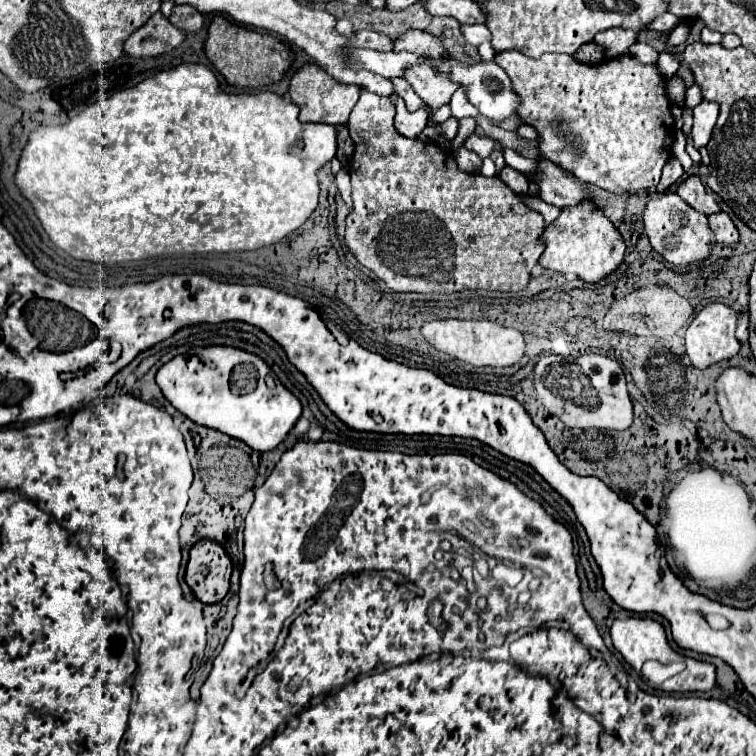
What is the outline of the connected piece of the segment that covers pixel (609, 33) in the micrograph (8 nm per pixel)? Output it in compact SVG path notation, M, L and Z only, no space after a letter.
M610 28L595 36L595 44L605 48L605 58L617 58L629 53L630 46L637 40L637 33L623 28Z

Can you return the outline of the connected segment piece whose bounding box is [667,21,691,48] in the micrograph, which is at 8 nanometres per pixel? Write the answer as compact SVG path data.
M682 21L671 33L669 37L669 41L667 44L667 48L670 48L672 46L677 46L680 44L683 44L690 31L690 25L686 21Z

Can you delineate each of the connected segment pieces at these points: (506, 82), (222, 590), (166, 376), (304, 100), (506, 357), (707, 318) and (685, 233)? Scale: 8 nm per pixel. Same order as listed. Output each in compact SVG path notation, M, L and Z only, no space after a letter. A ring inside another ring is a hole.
M451 60L451 62L435 62L435 66L439 70L443 70L445 74L451 76L451 80L459 82L463 88L467 88L467 98L471 100L471 104L475 104L479 108L479 112L495 122L503 122L507 118L517 116L517 110L521 106L521 98L515 94L515 90L511 88L511 80L507 78L507 72L497 66L495 62L481 62L481 64L465 64L459 60Z
M199 540L191 548L191 558L187 564L185 582L193 594L203 604L217 604L225 598L231 578L231 558L225 554L223 546L213 540ZM203 544L203 548L201 548ZM209 546L209 548L205 548ZM215 546L215 548L211 548Z
M207 346L207 350L203 350L203 358L199 356L189 356L189 358L183 358L183 356L175 356L173 360L169 360L167 364L163 364L159 370L157 370L157 384L163 392L163 396L181 412L185 414L187 418L191 418L195 424L201 424L201 426L207 426L207 428L217 428L241 442L245 442L247 446L251 446L253 450L259 450L259 452L267 452L267 450L273 450L277 448L285 436L289 434L289 430L295 426L295 422L299 420L301 416L301 402L285 388L273 388L269 390L267 384L265 384L265 376L267 372L271 370L265 360L261 360L257 354L253 352L247 352L247 350L241 350L241 348L235 348L235 346ZM237 364L253 364L257 368L257 386L253 392L249 394L235 394L231 390L231 372Z
M305 64L293 74L287 96L291 98L291 102L295 102L301 108L299 114L301 122L323 122L323 124L337 126L337 124L347 124L351 108L359 100L359 86L337 82L317 64Z
M431 320L421 326L423 338L441 352L447 352L473 366L513 366L525 352L525 342L519 330L499 326L489 320Z
M711 302L703 306L685 332L685 346L691 364L695 368L707 368L719 360L733 358L739 352L739 340L735 338L735 328L737 328L737 314L727 304Z
M663 192L661 196L649 200L643 212L643 222L653 250L659 252L669 264L687 266L709 256L709 244L713 242L713 236L707 226L707 216L691 210L691 206L687 206L677 192Z

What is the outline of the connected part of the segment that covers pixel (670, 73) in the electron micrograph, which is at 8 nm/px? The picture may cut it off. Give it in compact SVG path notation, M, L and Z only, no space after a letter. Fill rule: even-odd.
M666 50L659 54L657 65L659 65L658 68L662 73L662 78L664 76L667 79L673 77L680 67L676 54L666 53Z

